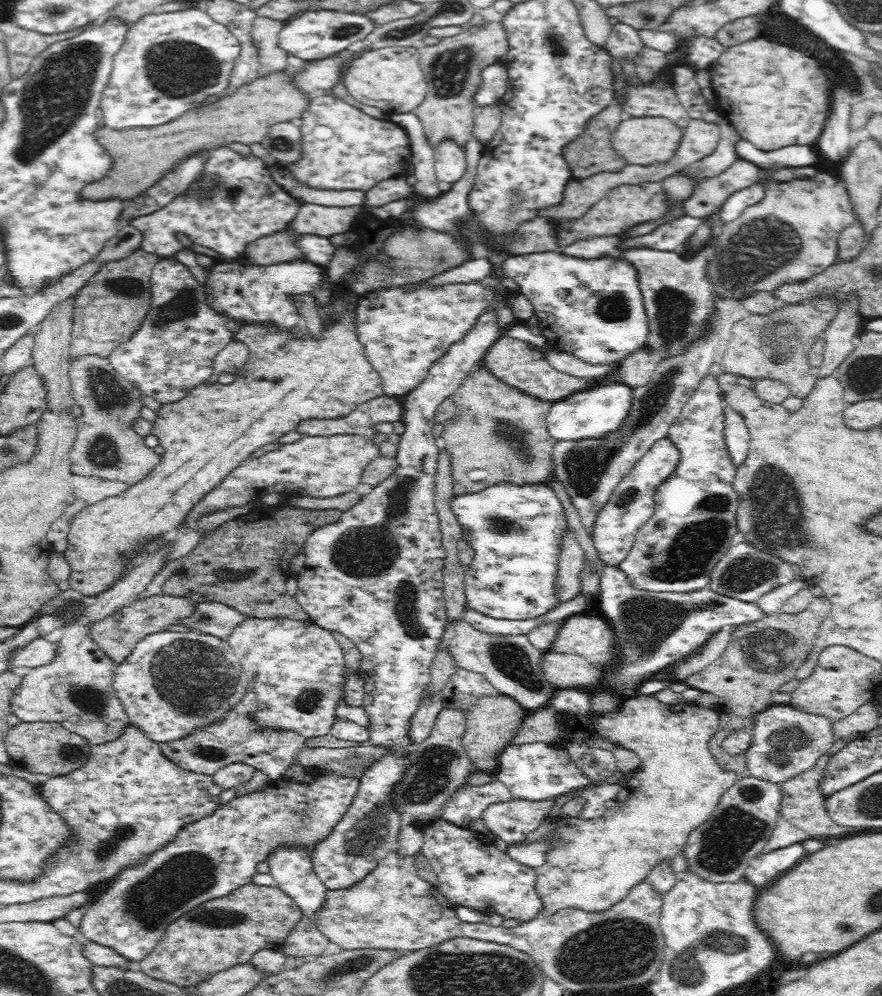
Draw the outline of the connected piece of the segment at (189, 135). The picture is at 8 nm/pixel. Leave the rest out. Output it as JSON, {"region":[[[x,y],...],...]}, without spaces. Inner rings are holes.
{"region":[[[278,71],[257,77],[231,95],[220,97],[214,104],[190,109],[178,119],[159,127],[117,131],[102,125],[95,135],[112,157],[112,168],[106,178],[87,184],[83,190],[84,199],[98,201],[119,197],[122,200],[132,200],[151,188],[178,160],[194,152],[232,142],[247,145],[262,142],[274,124],[299,122],[303,112],[308,110],[311,99],[299,84],[295,84],[293,75],[288,71]]]}

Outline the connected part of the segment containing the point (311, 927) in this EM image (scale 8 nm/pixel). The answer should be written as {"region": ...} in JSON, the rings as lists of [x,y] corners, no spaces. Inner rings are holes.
{"region":[[[302,913],[294,928],[288,932],[282,951],[285,955],[312,959],[320,956],[328,944],[329,940],[314,924],[314,920]]]}

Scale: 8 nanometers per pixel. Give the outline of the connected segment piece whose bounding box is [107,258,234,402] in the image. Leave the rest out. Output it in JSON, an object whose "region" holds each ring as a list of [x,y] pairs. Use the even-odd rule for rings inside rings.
{"region":[[[174,258],[160,259],[150,276],[150,308],[146,312],[139,330],[122,345],[114,349],[107,359],[110,364],[138,391],[151,396],[158,402],[176,402],[198,384],[202,384],[212,374],[212,358],[231,341],[233,334],[226,327],[220,313],[214,313],[206,299],[202,282],[196,280],[184,264]]]}

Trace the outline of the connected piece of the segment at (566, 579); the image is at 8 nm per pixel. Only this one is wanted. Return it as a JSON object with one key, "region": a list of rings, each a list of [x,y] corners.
{"region":[[[568,530],[563,538],[557,576],[557,597],[564,603],[574,598],[580,590],[580,572],[584,568],[584,549],[574,539],[572,531]]]}

